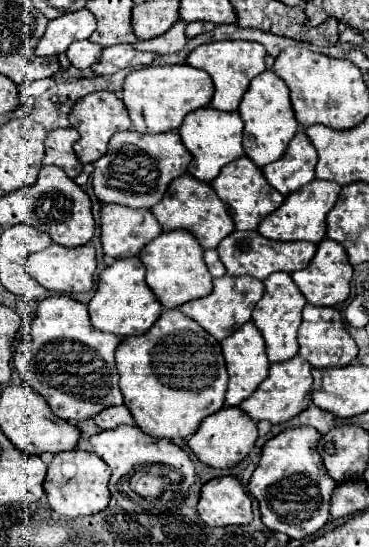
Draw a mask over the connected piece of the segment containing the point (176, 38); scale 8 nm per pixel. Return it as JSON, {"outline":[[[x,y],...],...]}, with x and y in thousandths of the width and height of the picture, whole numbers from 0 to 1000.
{"outline":[[[485,35],[485,38],[469,42],[469,49],[463,49],[453,60],[431,64],[431,68],[420,68],[420,71],[371,75],[366,86],[371,86],[377,93],[415,93],[415,97],[431,97],[431,101],[474,97],[474,93],[496,90],[501,79],[507,79],[501,49],[507,49],[507,42],[501,42],[496,35]]]}

